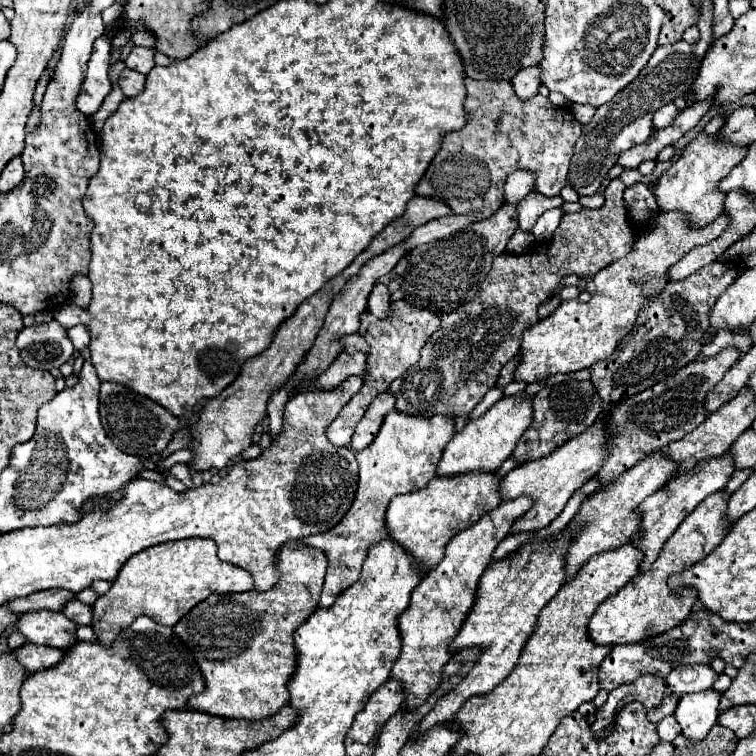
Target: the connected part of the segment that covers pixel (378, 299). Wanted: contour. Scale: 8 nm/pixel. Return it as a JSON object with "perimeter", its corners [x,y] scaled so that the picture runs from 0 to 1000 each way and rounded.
{"perimeter":[[[499,376],[488,392],[488,407],[493,418],[499,421],[515,421],[517,418],[517,386],[509,376]]]}

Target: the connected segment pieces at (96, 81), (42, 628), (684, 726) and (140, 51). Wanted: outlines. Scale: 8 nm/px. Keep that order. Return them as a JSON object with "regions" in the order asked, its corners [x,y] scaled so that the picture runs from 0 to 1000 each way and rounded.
{"regions":[[[[142,48],[128,50],[120,79],[118,79],[115,101],[107,114],[107,124],[102,127],[102,143],[112,153],[123,153],[136,138],[139,127],[147,122],[147,108],[142,101],[147,87],[144,69],[147,69],[147,53]]],[[[52,807],[52,810],[30,812],[22,823],[22,833],[44,852],[57,852],[70,857],[94,857],[102,849],[99,844],[102,825],[81,810]]],[[[930,913],[919,918],[906,918],[898,926],[893,950],[901,958],[901,971],[914,981],[927,981],[935,976],[938,966],[948,958],[951,923],[946,913]]],[[[181,61],[181,63],[173,66],[173,71],[165,79],[165,85],[173,93],[181,93],[187,98],[194,98],[205,87],[202,85],[202,74],[205,74],[205,66],[202,63],[187,63],[187,61]]]]}

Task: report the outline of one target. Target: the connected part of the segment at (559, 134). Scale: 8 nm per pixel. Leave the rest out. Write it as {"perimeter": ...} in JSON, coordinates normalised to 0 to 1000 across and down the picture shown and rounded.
{"perimeter":[[[618,103],[615,146],[620,161],[612,172],[594,175],[573,209],[567,225],[552,246],[554,259],[583,262],[602,283],[626,283],[631,291],[647,288],[668,267],[665,243],[681,225],[708,228],[708,251],[718,259],[737,259],[750,243],[753,214],[771,164],[745,140],[731,140],[726,130],[710,124],[700,135],[684,130],[676,108],[631,108]]]}

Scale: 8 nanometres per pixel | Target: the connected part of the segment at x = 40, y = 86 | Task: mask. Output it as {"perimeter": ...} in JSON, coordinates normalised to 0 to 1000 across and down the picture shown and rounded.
{"perimeter":[[[60,93],[60,95],[54,98],[54,103],[52,103],[52,108],[49,108],[49,119],[46,119],[46,140],[54,140],[54,132],[57,132],[57,124],[60,124],[60,116],[62,116],[62,111],[65,111],[65,106],[67,106],[67,95]]]}

